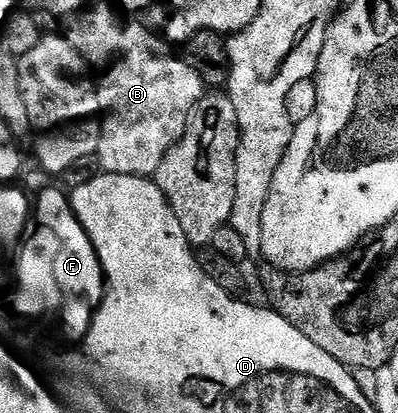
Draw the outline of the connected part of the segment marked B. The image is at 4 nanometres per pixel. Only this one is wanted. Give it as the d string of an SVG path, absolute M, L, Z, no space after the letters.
M136 17L129 19L121 19L121 67L105 67L105 63L97 63L92 70L99 76L99 94L101 97L101 105L103 108L103 122L101 124L101 140L95 152L95 159L101 162L100 170L110 175L143 175L146 177L156 176L157 170L163 165L163 161L173 147L177 146L182 139L185 138L190 130L191 123L189 118L202 106L203 100L207 95L207 84L199 73L195 73L195 69L191 69L191 65L185 63L184 58L180 54L177 55L173 51L174 48L160 34L154 33Z

